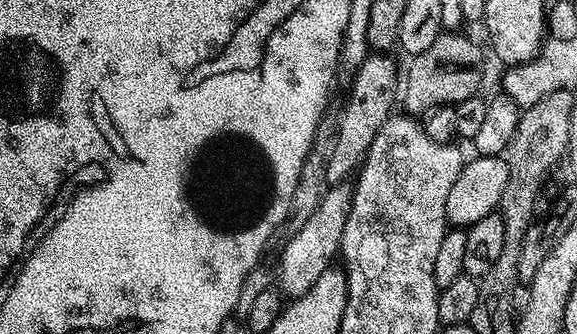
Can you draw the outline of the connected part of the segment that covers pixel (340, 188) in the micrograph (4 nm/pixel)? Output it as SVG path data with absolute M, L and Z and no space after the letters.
M334 184L323 193L318 202L316 212L308 216L304 228L296 232L296 236L285 239L282 255L276 258L276 282L283 295L293 300L306 294L326 270L335 265L339 257L340 240L344 234L344 220L348 220L350 211L350 196L352 190L346 184Z

